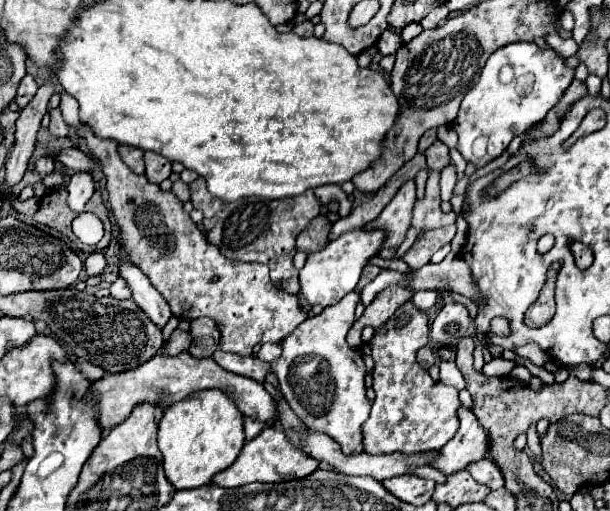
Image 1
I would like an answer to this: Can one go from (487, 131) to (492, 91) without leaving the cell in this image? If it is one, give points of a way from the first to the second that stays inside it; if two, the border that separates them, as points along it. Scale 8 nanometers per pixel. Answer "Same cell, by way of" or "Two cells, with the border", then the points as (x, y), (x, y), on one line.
Same cell, by way of (488, 112)

